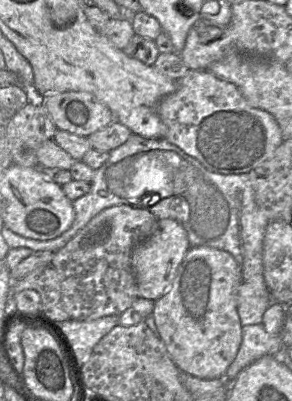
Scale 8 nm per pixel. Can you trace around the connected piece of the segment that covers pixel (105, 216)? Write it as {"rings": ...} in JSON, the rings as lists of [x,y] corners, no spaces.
{"rings":[[[128,205],[112,206],[93,217],[64,247],[54,253],[51,266],[59,275],[62,303],[70,319],[95,320],[104,316],[120,315],[132,305],[138,296],[131,253],[153,233],[157,221],[146,209]]]}

